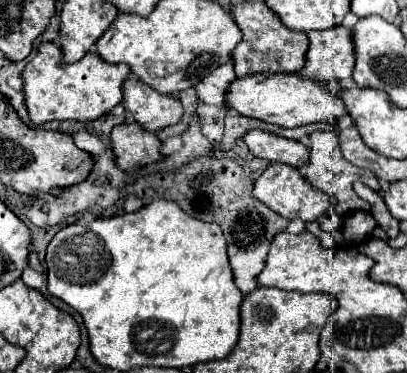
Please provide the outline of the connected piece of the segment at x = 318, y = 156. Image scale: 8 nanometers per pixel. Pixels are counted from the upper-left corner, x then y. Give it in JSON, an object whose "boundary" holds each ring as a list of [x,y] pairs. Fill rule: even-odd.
{"boundary":[[[326,130],[326,132],[312,132],[310,136],[310,164],[306,168],[306,180],[316,188],[316,190],[322,190],[324,194],[330,196],[330,200],[334,200],[334,210],[340,214],[340,216],[346,216],[350,212],[356,212],[356,210],[370,210],[370,206],[356,196],[356,192],[352,190],[352,184],[356,180],[364,182],[368,188],[372,190],[380,190],[378,186],[378,178],[370,172],[370,170],[362,170],[362,168],[356,168],[354,164],[350,164],[342,152],[340,152],[340,144],[338,144],[338,136],[334,130]]]}

